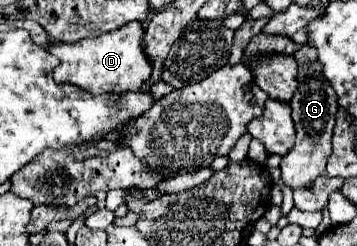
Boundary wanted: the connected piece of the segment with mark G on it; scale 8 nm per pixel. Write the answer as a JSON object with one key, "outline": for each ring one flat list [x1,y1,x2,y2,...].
{"outline":[[309,43,299,45,293,57,297,61,297,91,291,99,291,107,297,129,297,141,291,147,291,151,283,155,281,179,291,189,307,189,307,185,325,171,325,163,331,155,331,131,335,125,335,113,339,105,335,91,323,75,323,65,317,59,315,47]]}

